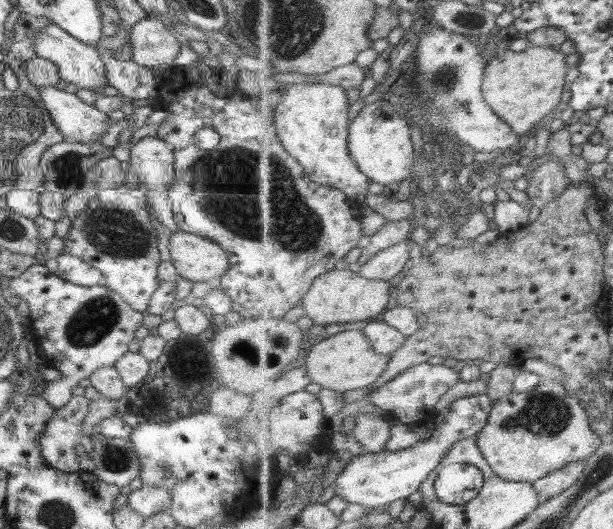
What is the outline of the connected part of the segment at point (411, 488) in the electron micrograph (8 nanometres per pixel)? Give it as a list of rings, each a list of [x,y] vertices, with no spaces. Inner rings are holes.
[[[485,392],[460,398],[448,405],[448,415],[442,424],[433,429],[432,435],[418,441],[411,448],[396,452],[383,451],[380,453],[363,453],[358,457],[351,457],[350,462],[334,481],[336,496],[341,496],[349,503],[371,507],[374,511],[386,508],[394,500],[408,498],[419,492],[422,483],[430,473],[441,466],[442,460],[452,452],[452,445],[465,438],[476,437],[486,426],[488,417],[493,409],[494,400]]]

